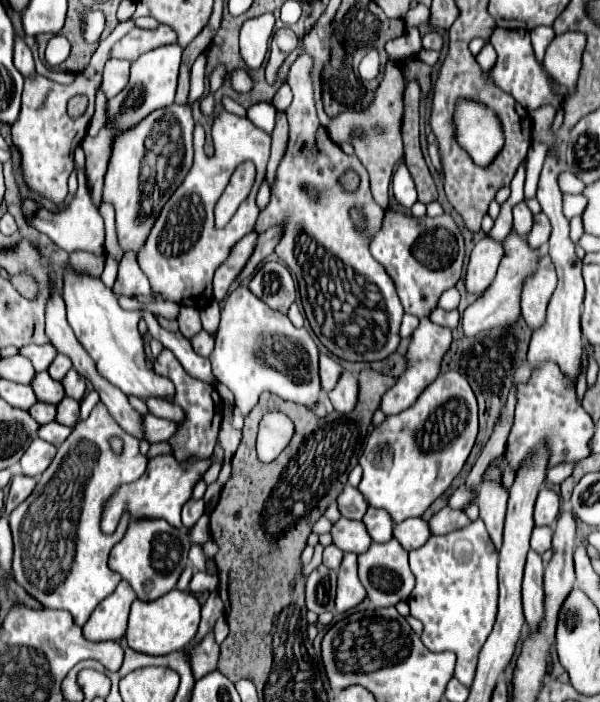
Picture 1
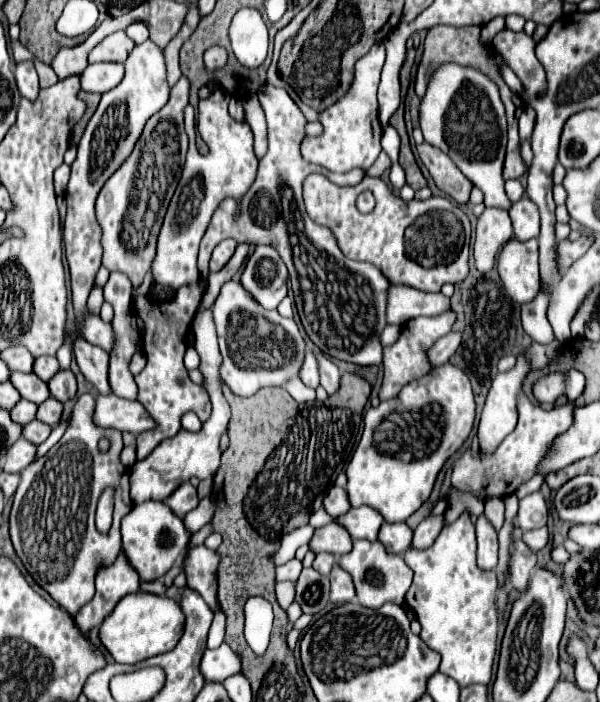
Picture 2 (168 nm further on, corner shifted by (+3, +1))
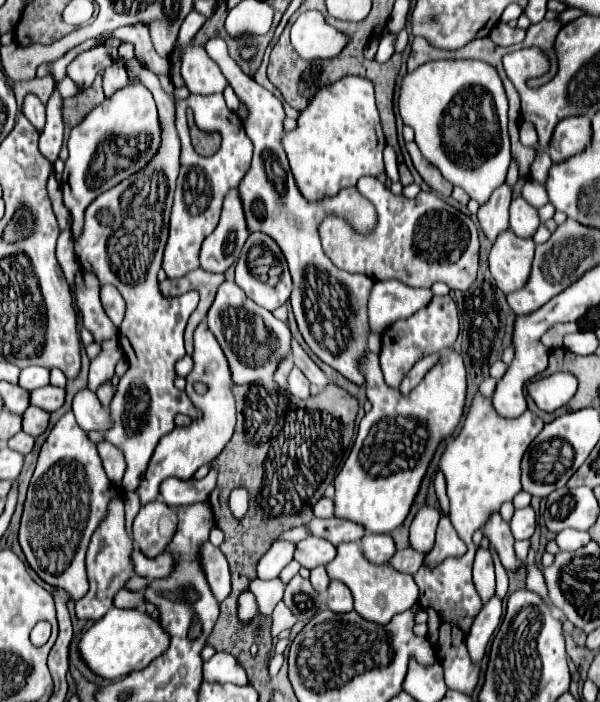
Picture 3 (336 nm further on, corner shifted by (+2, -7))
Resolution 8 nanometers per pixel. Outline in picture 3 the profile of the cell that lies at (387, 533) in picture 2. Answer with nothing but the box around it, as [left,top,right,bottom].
[360,534,396,564]

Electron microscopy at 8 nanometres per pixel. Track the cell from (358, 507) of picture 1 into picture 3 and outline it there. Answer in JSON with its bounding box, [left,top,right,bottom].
[312,498,334,518]

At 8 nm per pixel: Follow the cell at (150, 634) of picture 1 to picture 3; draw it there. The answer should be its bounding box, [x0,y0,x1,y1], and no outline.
[78,608,168,680]

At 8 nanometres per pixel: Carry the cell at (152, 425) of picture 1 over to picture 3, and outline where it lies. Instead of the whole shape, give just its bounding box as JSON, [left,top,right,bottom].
[72,390,110,432]

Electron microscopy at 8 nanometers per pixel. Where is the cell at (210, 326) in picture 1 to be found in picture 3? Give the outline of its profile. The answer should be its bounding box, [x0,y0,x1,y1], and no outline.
[140,322,236,504]

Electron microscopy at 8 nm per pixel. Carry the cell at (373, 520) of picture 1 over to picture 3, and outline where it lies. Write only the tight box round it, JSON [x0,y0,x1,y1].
[308,518,366,546]

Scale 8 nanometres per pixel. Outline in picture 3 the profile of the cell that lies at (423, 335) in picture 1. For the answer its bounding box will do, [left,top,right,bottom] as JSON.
[380,296,458,388]

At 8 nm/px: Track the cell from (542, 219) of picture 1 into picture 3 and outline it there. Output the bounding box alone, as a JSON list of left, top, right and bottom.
[510,198,540,238]

